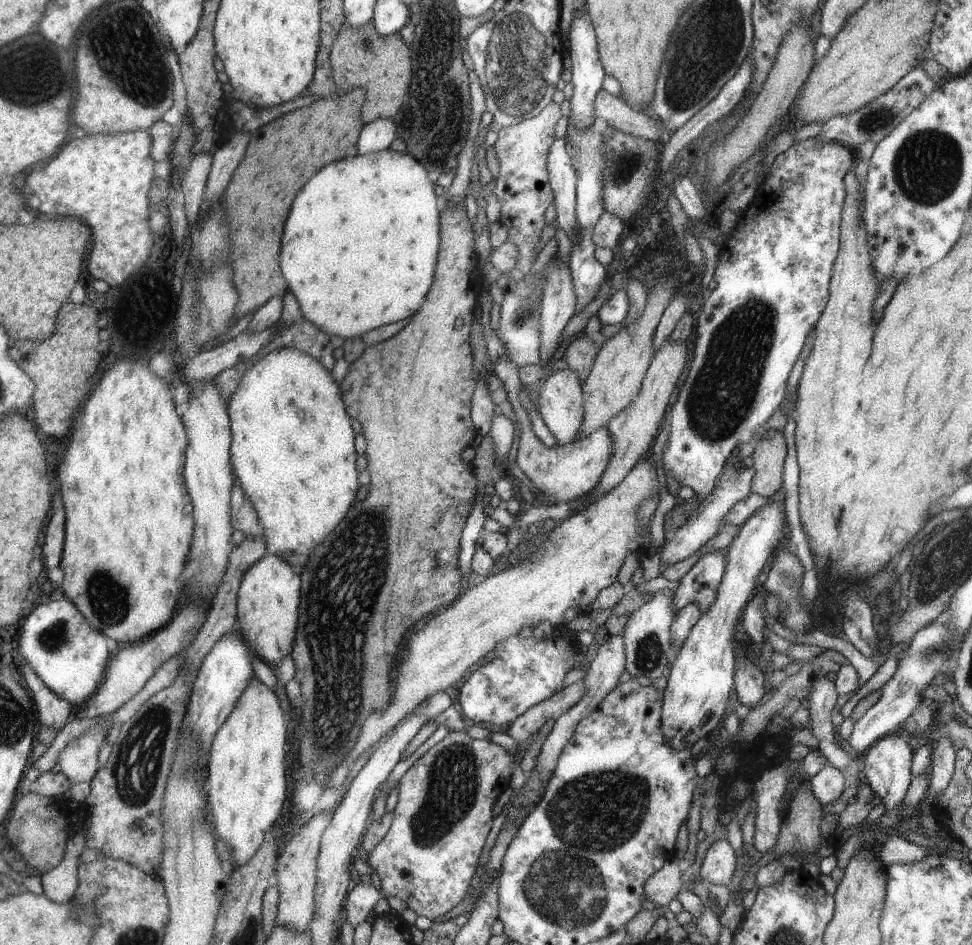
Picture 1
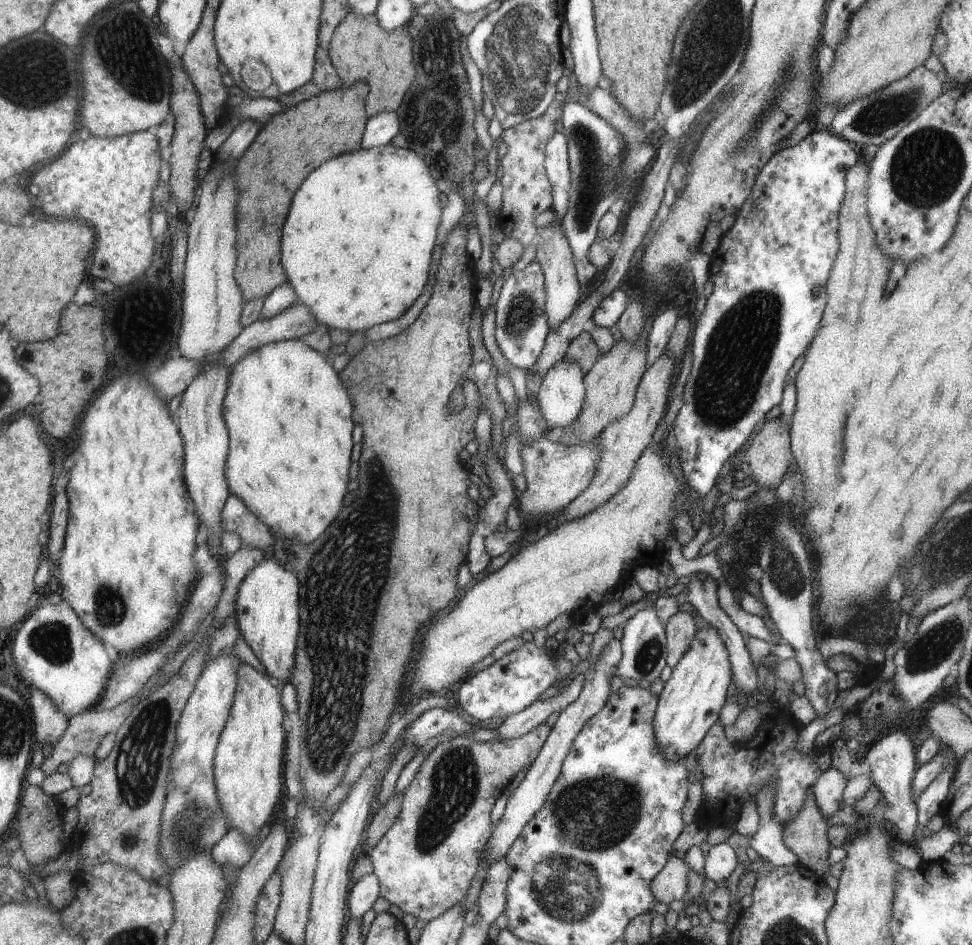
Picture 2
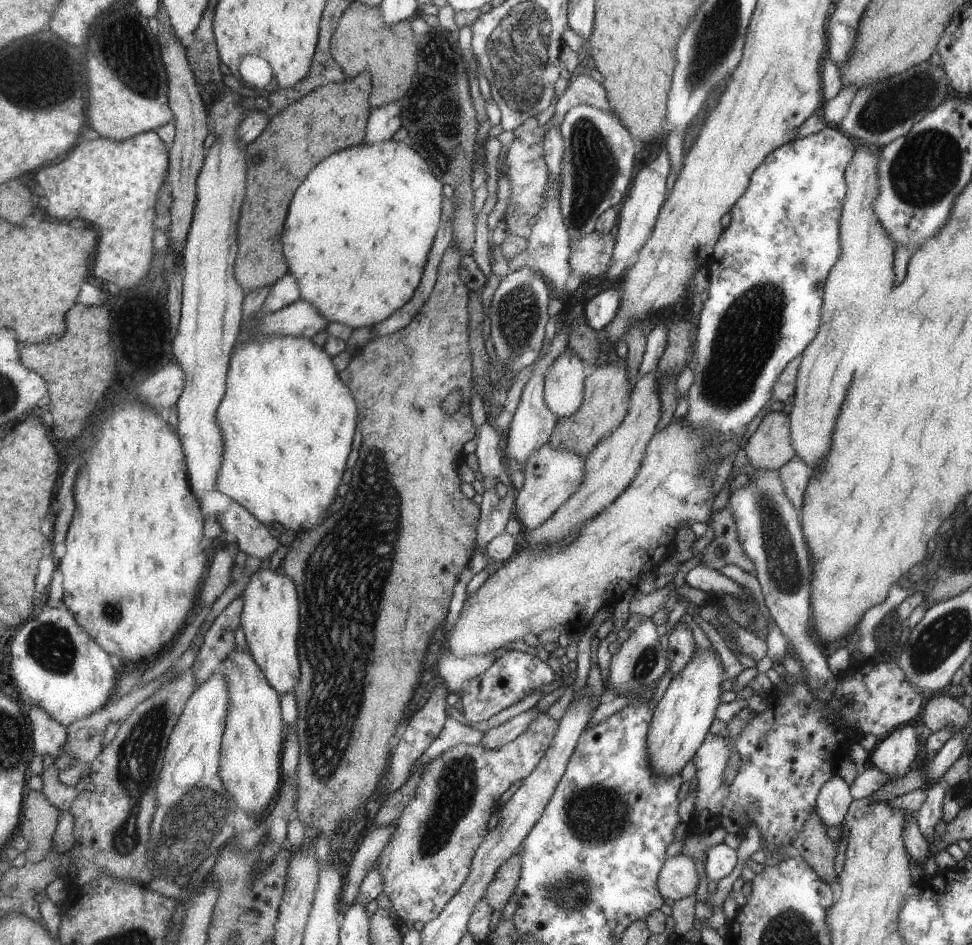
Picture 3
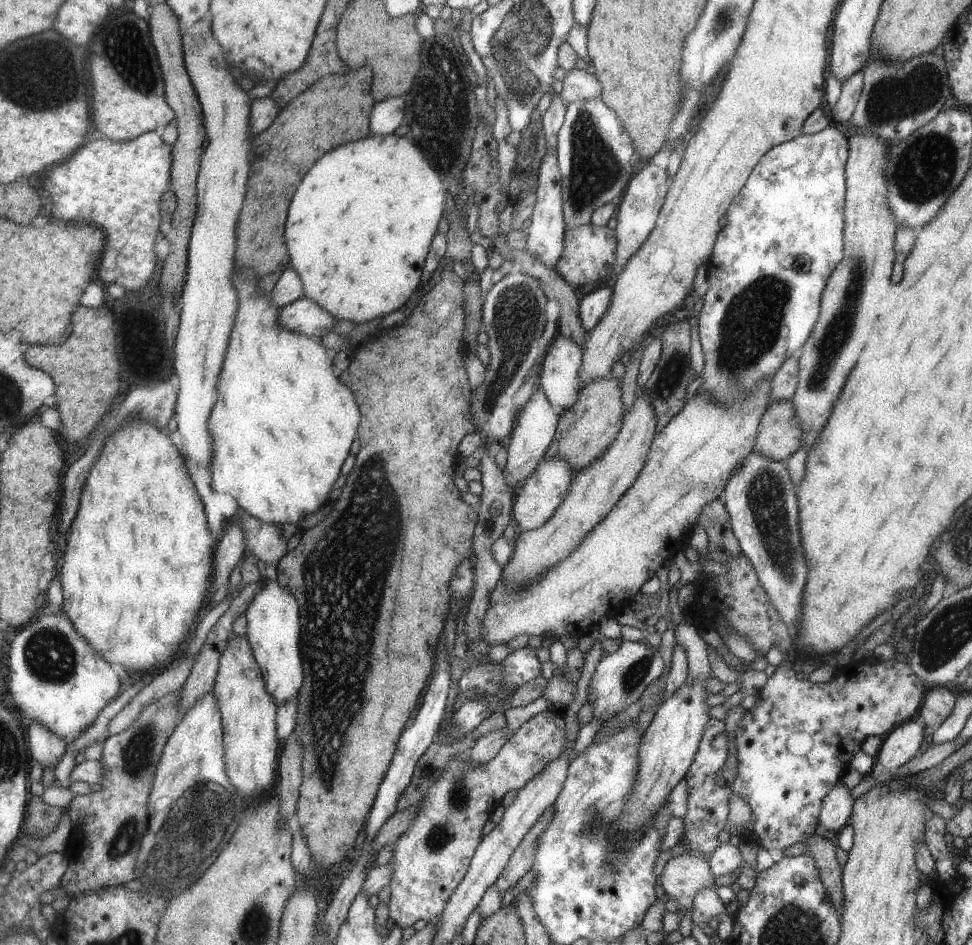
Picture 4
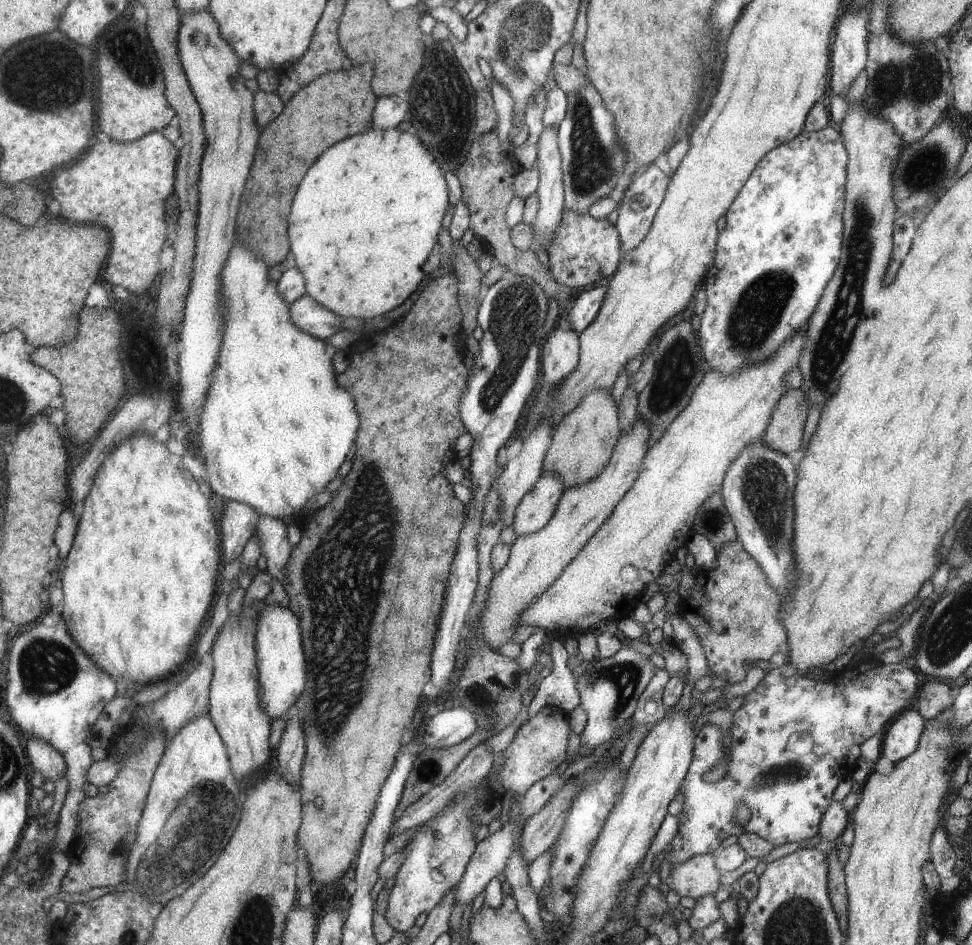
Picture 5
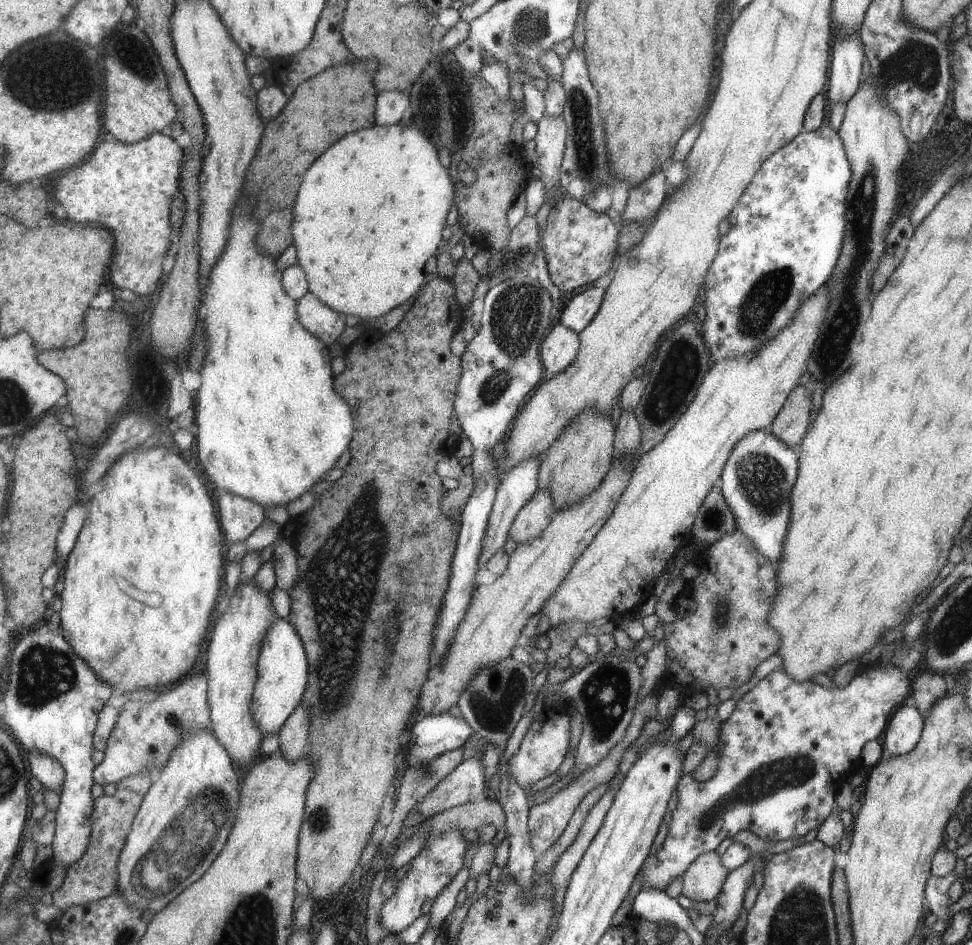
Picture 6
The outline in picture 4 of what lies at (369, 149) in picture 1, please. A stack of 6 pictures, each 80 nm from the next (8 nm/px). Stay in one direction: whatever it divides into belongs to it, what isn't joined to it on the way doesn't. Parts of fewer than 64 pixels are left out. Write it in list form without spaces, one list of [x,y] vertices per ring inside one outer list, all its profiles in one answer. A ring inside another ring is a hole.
[[[387,97],[376,102],[370,116],[371,135],[392,133],[403,120],[403,98]]]

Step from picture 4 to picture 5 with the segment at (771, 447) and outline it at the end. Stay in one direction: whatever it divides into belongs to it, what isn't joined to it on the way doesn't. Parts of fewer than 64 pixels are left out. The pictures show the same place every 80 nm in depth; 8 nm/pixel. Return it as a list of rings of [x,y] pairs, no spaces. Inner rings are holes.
[[[789,389],[779,399],[761,440],[772,449],[786,455],[798,449],[803,438],[803,425],[808,411],[803,391]]]

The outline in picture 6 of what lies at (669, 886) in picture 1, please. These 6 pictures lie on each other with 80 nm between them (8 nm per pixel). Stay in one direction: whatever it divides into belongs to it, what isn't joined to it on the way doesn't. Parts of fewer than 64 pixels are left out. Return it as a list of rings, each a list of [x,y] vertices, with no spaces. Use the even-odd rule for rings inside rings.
[[[705,852],[691,862],[681,874],[681,895],[693,902],[709,902],[716,898],[729,875],[719,855]]]

